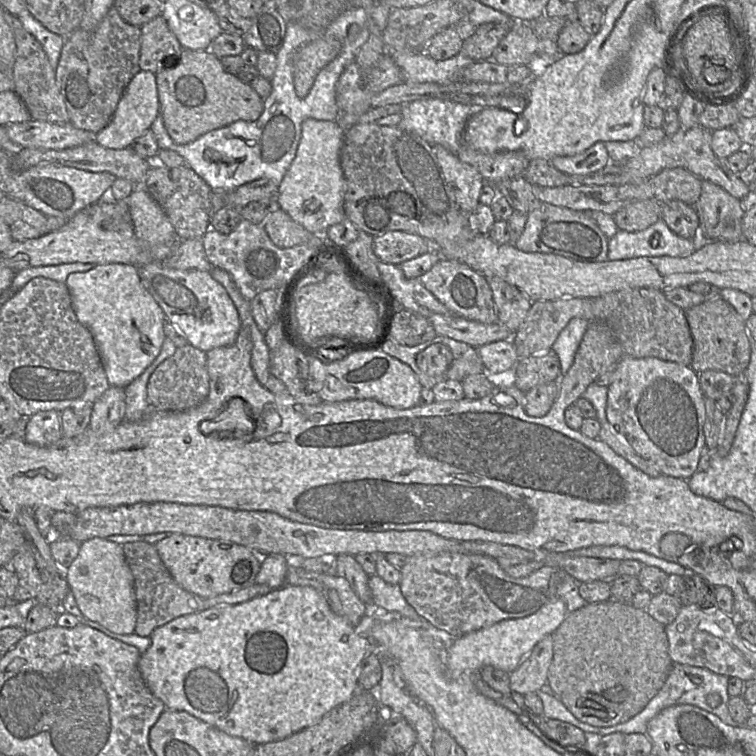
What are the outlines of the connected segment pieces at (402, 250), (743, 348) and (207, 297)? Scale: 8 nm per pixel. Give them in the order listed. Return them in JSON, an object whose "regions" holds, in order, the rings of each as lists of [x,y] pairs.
{"regions":[[[[393,230],[373,239],[373,252],[385,263],[400,265],[416,256],[426,253],[431,244],[422,236]]],[[[721,296],[714,297],[685,310],[693,338],[690,367],[696,372],[723,371],[732,376],[744,373],[750,362],[751,345],[745,321]]],[[[161,261],[139,267],[141,281],[163,310],[168,322],[181,331],[188,343],[204,352],[234,344],[240,331],[236,307],[225,288],[207,271],[167,268]]]]}

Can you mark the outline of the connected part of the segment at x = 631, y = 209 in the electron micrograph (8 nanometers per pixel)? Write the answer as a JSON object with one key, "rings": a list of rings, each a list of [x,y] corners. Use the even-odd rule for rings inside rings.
{"rings":[[[652,199],[633,201],[619,209],[613,218],[620,230],[642,231],[662,219],[661,203]]]}

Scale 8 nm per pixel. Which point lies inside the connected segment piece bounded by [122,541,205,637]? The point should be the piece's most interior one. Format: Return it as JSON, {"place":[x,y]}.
{"place":[160,599]}

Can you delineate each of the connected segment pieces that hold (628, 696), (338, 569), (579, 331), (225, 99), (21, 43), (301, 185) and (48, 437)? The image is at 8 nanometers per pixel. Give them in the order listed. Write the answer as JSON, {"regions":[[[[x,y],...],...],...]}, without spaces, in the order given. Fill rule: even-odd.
{"regions":[[[[613,599],[595,604],[586,603],[580,609],[567,613],[562,624],[551,636],[553,639],[553,659],[548,671],[547,685],[551,688],[553,696],[561,701],[579,721],[594,727],[612,727],[625,723],[639,714],[664,686],[673,667],[665,626],[656,621],[645,610]]],[[[343,554],[334,559],[335,575],[344,577],[359,599],[367,605],[372,605],[372,593],[368,586],[369,576],[357,563],[353,555]]],[[[573,318],[560,332],[552,346],[552,350],[559,357],[561,375],[567,373],[573,364],[575,354],[590,321],[583,318]]],[[[184,49],[179,57],[170,61],[170,67],[156,73],[160,101],[160,115],[165,128],[176,145],[188,144],[209,131],[229,125],[238,120],[256,121],[264,110],[264,100],[249,83],[226,72],[220,58],[209,51]]],[[[5,13],[5,20],[13,32],[16,44],[12,64],[13,91],[23,100],[32,119],[50,123],[69,123],[69,114],[56,79],[56,68],[50,64],[42,45],[24,29],[16,16]]],[[[306,119],[295,158],[278,186],[277,202],[294,221],[312,235],[320,235],[346,216],[344,212],[345,178],[340,164],[340,151],[345,129],[336,121]]],[[[41,411],[28,418],[24,436],[26,442],[48,447],[58,443],[63,437],[60,412]]]]}

